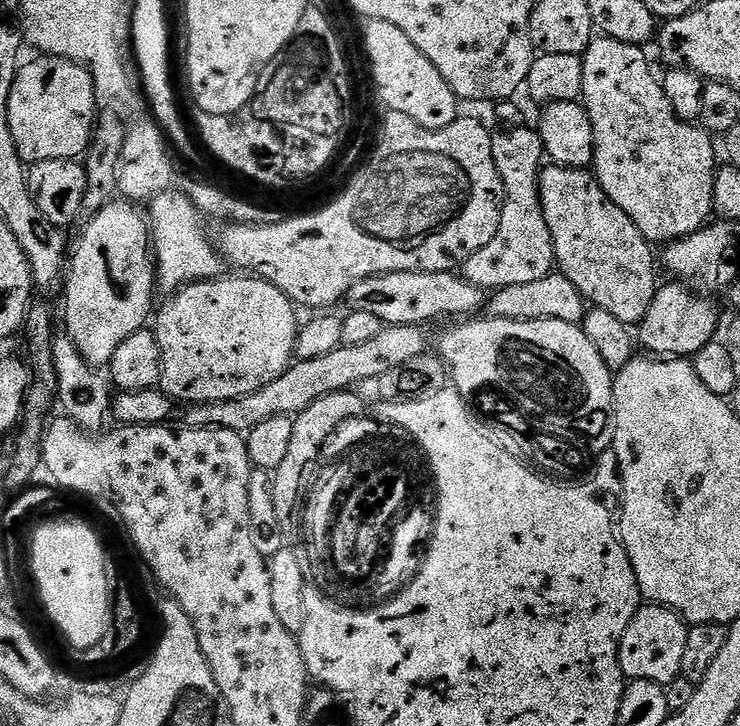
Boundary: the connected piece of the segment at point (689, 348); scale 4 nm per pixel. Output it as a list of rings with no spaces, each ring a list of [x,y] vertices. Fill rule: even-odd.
[[[680,282],[661,283],[654,294],[654,302],[650,302],[650,310],[646,310],[646,318],[638,325],[638,344],[645,353],[656,358],[691,358],[702,346],[717,339],[716,327],[720,324],[720,316],[716,308],[707,300],[707,295],[693,290]]]

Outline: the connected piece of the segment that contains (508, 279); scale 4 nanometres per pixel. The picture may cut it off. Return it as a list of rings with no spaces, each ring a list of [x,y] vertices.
[[[508,126],[505,132],[496,132],[492,137],[492,153],[494,154],[494,162],[498,166],[498,174],[504,183],[504,205],[502,206],[502,218],[498,222],[498,234],[494,234],[494,238],[490,242],[486,242],[486,246],[482,246],[482,250],[478,250],[473,256],[467,256],[462,261],[462,274],[468,280],[473,280],[475,284],[479,284],[488,290],[505,288],[506,286],[523,286],[526,282],[535,282],[538,278],[546,278],[554,270],[556,255],[554,254],[554,242],[550,238],[550,226],[546,226],[546,214],[542,214],[542,202],[540,201],[540,174],[542,165],[545,163],[544,143],[540,137],[539,131],[535,127],[532,128],[516,128],[520,126]]]

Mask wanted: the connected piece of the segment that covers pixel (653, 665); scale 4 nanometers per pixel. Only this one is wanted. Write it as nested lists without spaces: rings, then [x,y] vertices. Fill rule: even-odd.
[[[651,602],[645,603],[634,614],[620,643],[620,668],[629,681],[645,680],[667,685],[681,679],[682,653],[686,651],[689,625],[677,612]]]

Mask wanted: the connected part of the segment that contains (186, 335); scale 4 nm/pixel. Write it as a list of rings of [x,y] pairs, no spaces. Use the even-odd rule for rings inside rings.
[[[227,274],[221,275],[219,278],[215,280],[198,280],[194,284],[185,284],[183,288],[180,289],[179,292],[175,293],[171,298],[165,299],[168,300],[164,305],[159,305],[158,311],[154,316],[154,324],[156,320],[156,325],[154,325],[154,331],[156,334],[156,341],[158,342],[158,346],[160,347],[160,383],[159,387],[165,392],[166,395],[172,397],[173,401],[179,402],[180,400],[184,403],[184,406],[199,406],[201,404],[216,404],[219,400],[241,400],[243,396],[246,394],[254,394],[254,390],[262,390],[262,386],[267,386],[269,382],[274,382],[274,378],[278,378],[285,372],[289,366],[289,364],[293,363],[294,353],[296,350],[296,334],[298,331],[298,319],[296,320],[296,312],[297,309],[294,307],[291,300],[288,299],[288,296],[284,293],[281,288],[275,288],[270,282],[266,282],[265,280],[259,278],[248,278],[252,280],[243,280],[243,275],[240,274],[232,274],[236,276],[227,276]]]

